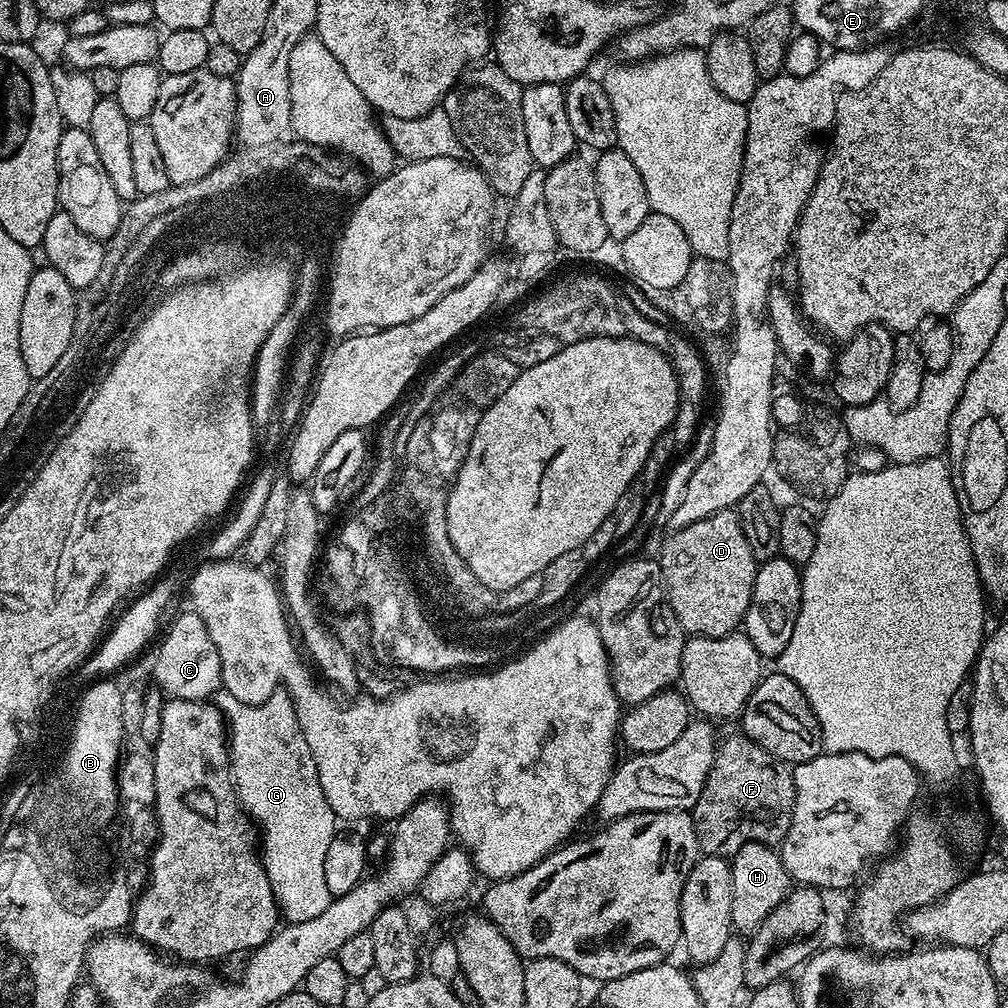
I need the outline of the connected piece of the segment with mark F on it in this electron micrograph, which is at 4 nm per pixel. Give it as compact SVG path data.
M743 734L719 741L702 794L690 810L701 853L732 857L747 844L779 845L786 838L796 801L792 768Z

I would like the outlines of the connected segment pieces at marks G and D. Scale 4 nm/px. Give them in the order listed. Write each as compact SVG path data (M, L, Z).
M220 690L214 696L214 703L220 709L221 715L226 721L226 731L230 737L228 745L228 755L230 757L230 767L232 769L232 787L236 790L236 798L240 802L241 808L248 813L249 817L264 831L264 840L262 836L262 863L266 874L270 878L270 886L276 895L276 905L280 907L281 917L287 923L297 924L298 922L310 922L310 918L318 918L318 914L322 914L322 910L326 910L326 906L330 906L334 897L326 890L325 883L325 855L326 850L330 847L330 842L338 835L338 817L332 812L332 807L326 802L320 784L316 781L316 763L313 762L312 756L308 753L306 742L300 733L296 711L292 705L292 698L287 691L277 690L270 694L270 698L266 698L261 704L247 704L246 702L238 702L238 698L234 698L234 694Z
M729 510L726 512L715 512L706 518L702 518L698 522L694 522L685 528L675 529L671 533L673 536L668 536L664 540L664 545L660 548L660 556L658 555L658 563L660 565L660 576L664 580L664 591L668 597L668 605L674 610L674 614L678 618L678 622L684 627L685 633L688 636L731 636L744 623L744 615L750 606L750 598L754 590L754 578L758 562L754 558L754 554L750 554L750 542L746 542L746 534L740 525L739 515L735 511Z

